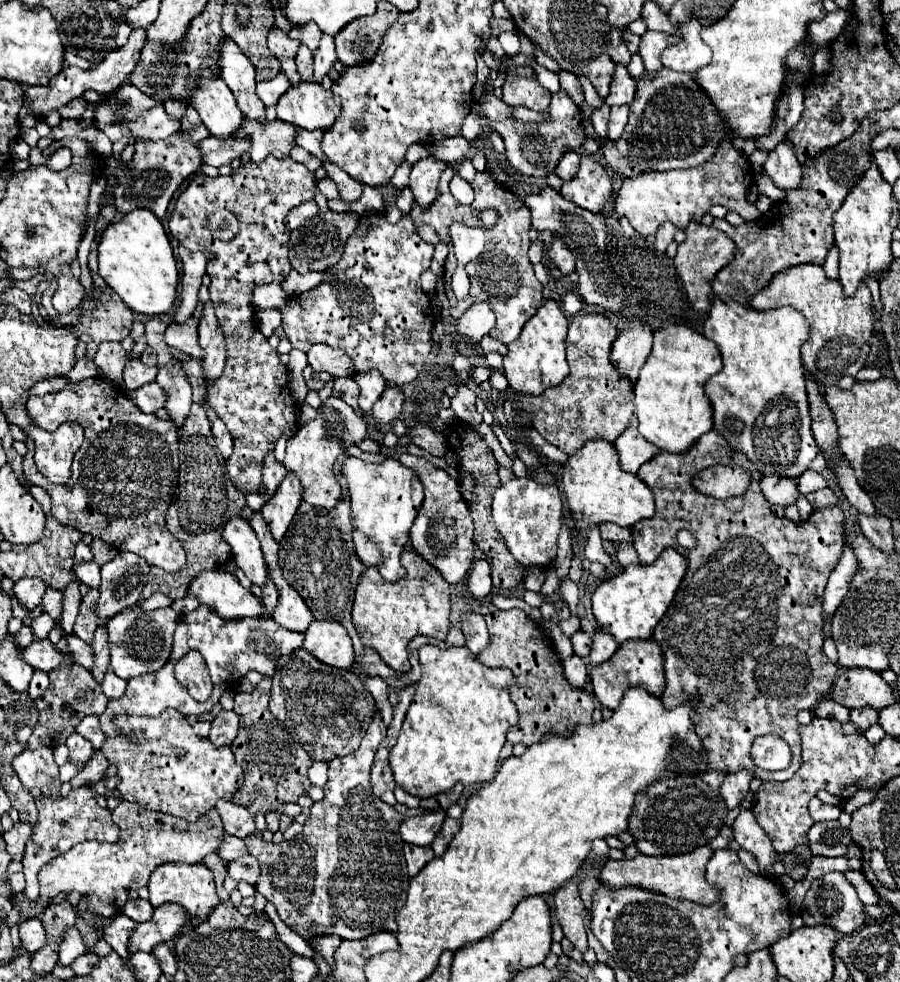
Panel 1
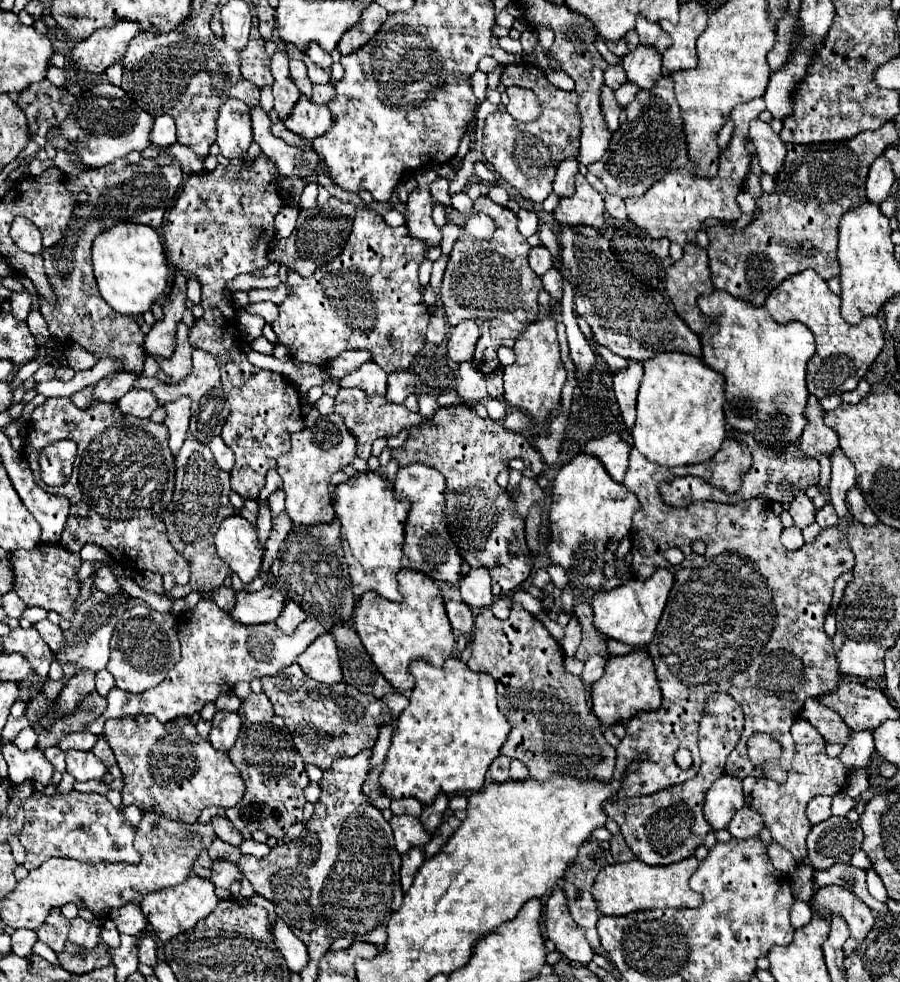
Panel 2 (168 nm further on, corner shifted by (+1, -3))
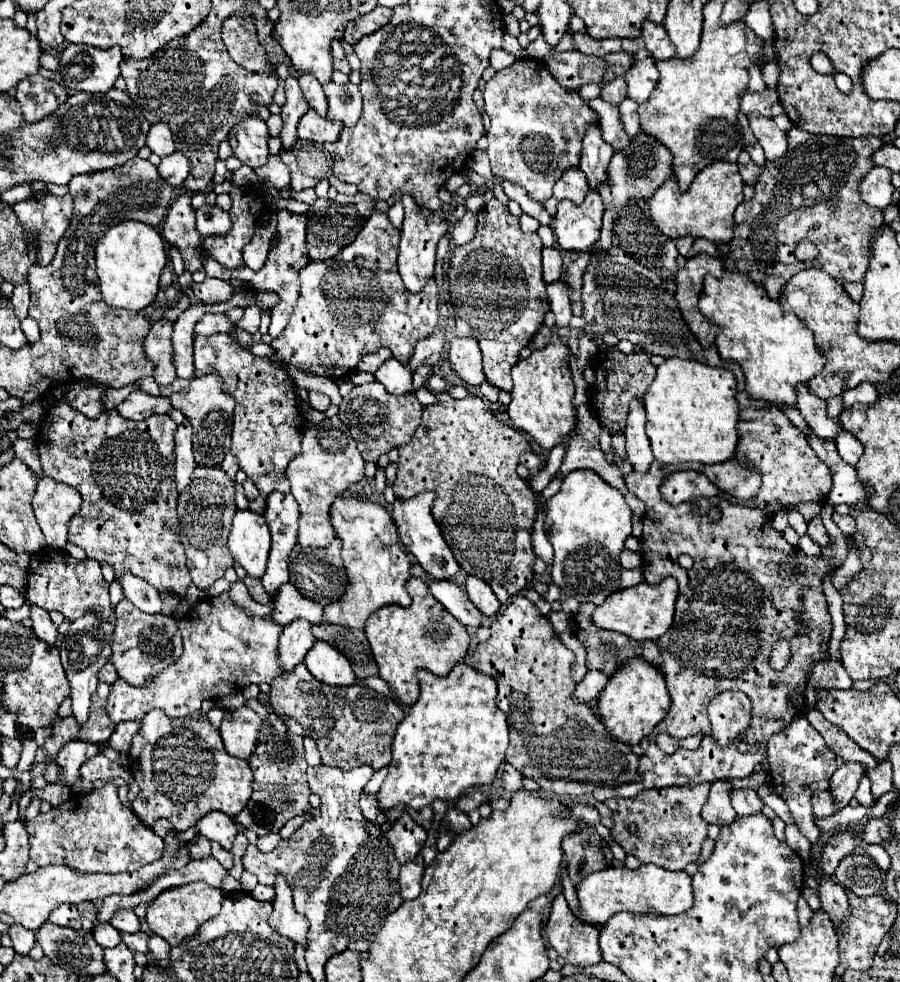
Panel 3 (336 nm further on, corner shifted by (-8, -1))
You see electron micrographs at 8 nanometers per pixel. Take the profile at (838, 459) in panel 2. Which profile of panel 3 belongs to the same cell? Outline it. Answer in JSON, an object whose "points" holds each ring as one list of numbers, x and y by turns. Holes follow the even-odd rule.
{"points":[[840,432,840,436,836,438,836,446,838,446,838,452,840,452,842,460,848,462,848,464,852,464,852,466,856,466,858,458,860,458,862,452,864,452,860,440,854,438,854,436,848,434,848,432]]}

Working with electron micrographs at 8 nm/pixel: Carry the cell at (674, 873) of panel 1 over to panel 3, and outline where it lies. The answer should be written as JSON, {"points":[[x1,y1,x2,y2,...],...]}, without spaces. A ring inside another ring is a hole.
{"points":[[642,864,636,870,630,870,624,866,624,868,606,868,602,872,594,872,580,882,580,886,576,888,576,894,578,894,580,910,582,910,578,918,590,924,604,924,610,916,624,912,624,910,632,914,682,914,690,910,690,906,694,906,692,876,684,870,672,872,672,870,662,870,660,866,654,866,654,864]]}

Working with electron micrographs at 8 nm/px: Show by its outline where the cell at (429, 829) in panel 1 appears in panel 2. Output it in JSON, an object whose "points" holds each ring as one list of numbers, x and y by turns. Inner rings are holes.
{"points":[[393,816,389,824,393,828,395,848,399,854,405,854,415,846,425,846,429,840,423,824,415,816]]}

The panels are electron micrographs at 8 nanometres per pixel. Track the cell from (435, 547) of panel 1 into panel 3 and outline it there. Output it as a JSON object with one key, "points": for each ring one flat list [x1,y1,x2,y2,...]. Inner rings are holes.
{"points":[[426,490,422,494,416,494,414,498,408,500,396,500,392,504,392,516,394,522,398,526,398,534,400,534,400,542,414,554,414,558,418,560,418,564,436,580,450,580,458,570,458,562,450,550,450,546,446,544,446,540,442,538,442,532,438,528,438,524,434,522,432,516,432,504,434,498,438,498,432,490]]}

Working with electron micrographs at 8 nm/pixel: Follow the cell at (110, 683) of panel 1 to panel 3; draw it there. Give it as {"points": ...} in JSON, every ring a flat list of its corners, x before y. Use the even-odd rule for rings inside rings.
{"points":[[110,662,106,666,102,666,102,670,98,672,98,680,106,682,106,684,114,684,118,680,118,672,114,670,114,666,110,666]]}

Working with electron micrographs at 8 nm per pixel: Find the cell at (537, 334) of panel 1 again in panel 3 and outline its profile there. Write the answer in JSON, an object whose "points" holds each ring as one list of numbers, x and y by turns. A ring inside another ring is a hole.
{"points":[[554,334,546,348,532,350,532,354,526,360,520,360,512,370,514,388,510,392,512,402,508,406,508,416,516,428,528,432,546,450,558,444,560,438,574,426,574,382,566,364,568,354,570,348,558,334]]}

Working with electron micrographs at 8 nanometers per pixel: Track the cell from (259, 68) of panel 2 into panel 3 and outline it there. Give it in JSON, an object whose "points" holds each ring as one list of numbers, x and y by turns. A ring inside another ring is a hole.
{"points":[[232,14,222,22,222,40,234,58,236,64,246,68,248,72,272,72,272,64,268,62,268,56,258,42,256,24,252,16,236,16]]}

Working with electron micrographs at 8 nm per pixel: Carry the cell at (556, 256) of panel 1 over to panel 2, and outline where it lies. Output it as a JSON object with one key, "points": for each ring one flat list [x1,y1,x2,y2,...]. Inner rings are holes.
{"points":[[551,268,549,272,545,272,545,276,541,276,541,282,543,282,545,292,547,292,555,302,559,302,559,300,561,300,561,294,563,294,561,272,555,270,555,268]]}

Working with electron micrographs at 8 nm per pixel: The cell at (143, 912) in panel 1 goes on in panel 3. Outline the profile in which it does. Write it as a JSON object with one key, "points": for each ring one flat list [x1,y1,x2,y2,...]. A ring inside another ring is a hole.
{"points":[[130,908,116,910,114,916,112,916,112,920,110,920,110,924,114,928,118,928,122,932,130,932,130,934,134,934,134,932,140,930,140,920,138,920,138,916]]}

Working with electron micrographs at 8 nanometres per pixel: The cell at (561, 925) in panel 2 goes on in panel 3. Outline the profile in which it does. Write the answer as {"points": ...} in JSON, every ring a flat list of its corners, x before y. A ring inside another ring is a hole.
{"points":[[558,894,552,902,546,936,550,946,568,964,592,966,602,960,598,950,598,930,592,924,580,922,570,912,564,894]]}

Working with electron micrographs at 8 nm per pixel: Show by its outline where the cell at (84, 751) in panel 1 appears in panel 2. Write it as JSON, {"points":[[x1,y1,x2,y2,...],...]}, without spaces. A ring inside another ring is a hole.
{"points":[[73,750,67,752,67,772,75,778,75,780,95,780,95,778,103,778,107,768,105,764,95,758,93,752,81,752,81,750]]}

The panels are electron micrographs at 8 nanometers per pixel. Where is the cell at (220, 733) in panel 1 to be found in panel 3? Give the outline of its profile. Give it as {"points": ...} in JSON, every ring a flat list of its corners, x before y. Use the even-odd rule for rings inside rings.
{"points":[[248,706,226,710,220,726,220,736,224,740,226,752,242,760,250,758,256,748,260,724,262,718]]}

